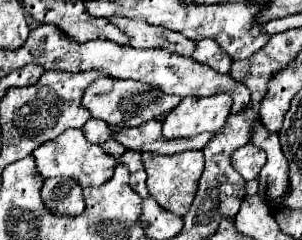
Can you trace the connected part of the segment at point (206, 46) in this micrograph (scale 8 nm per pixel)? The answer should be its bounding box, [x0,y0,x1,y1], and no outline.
[192,40,234,74]

